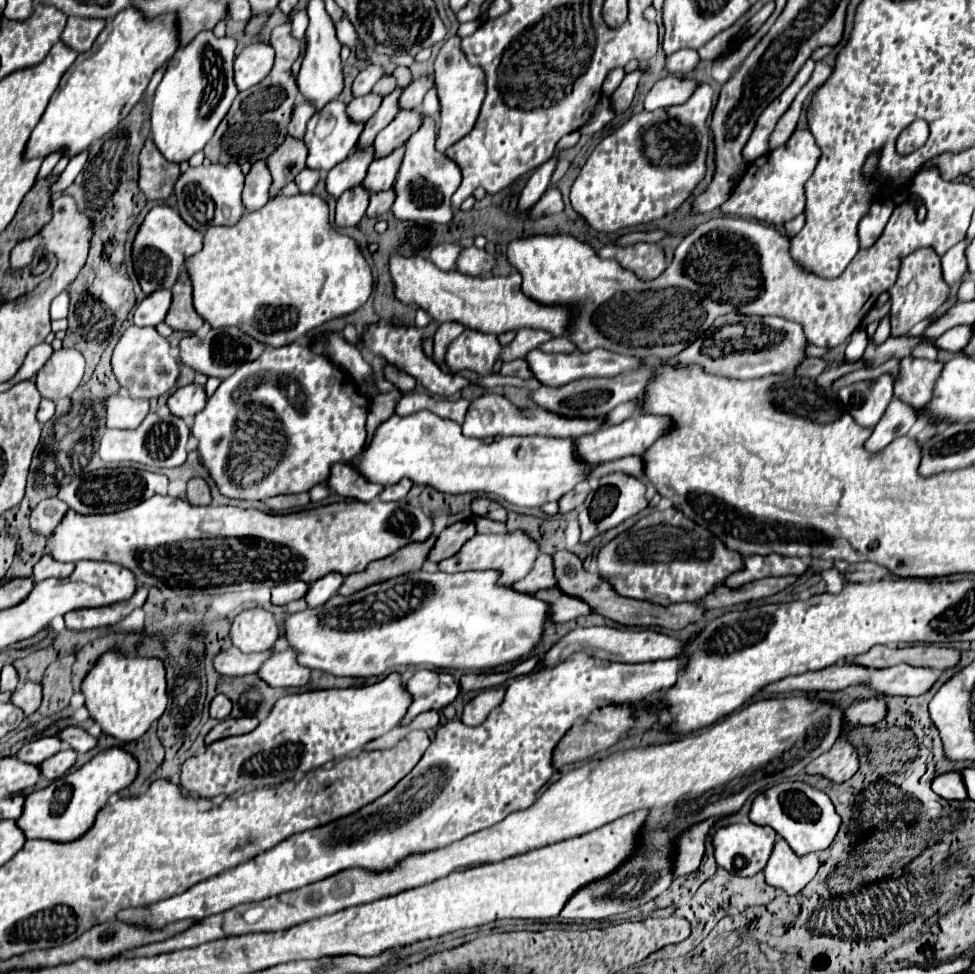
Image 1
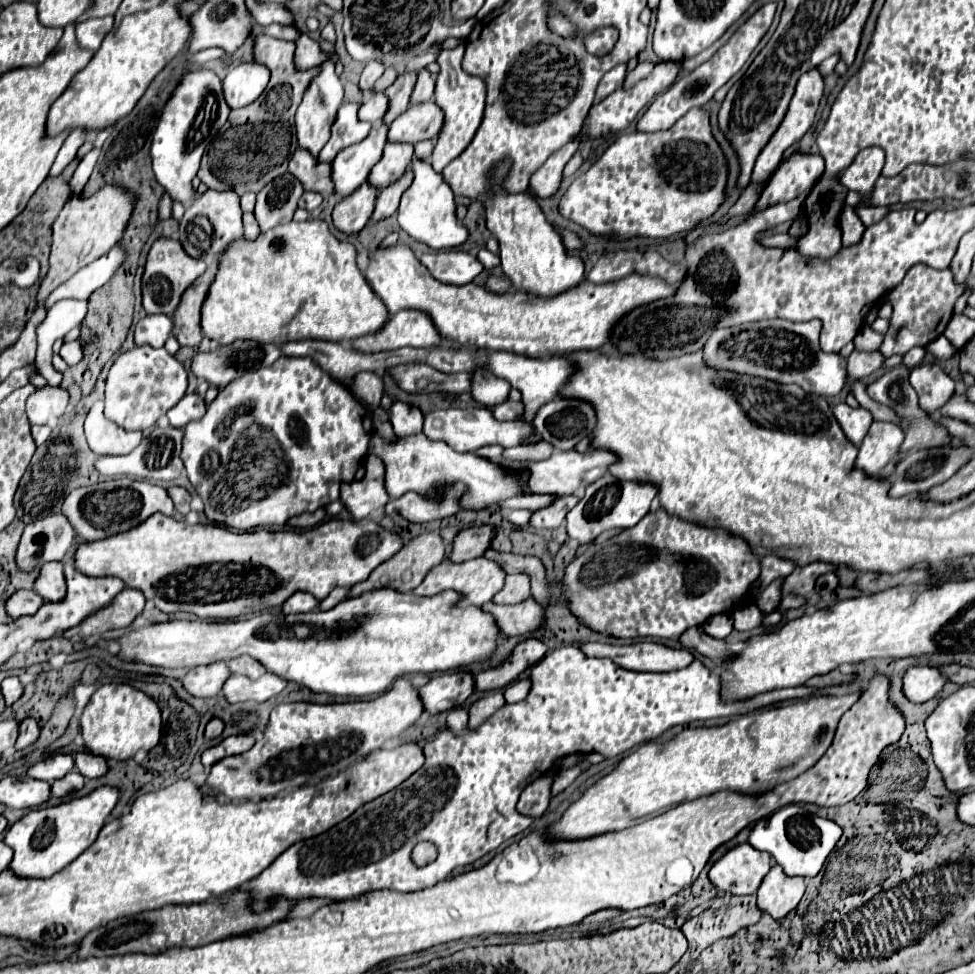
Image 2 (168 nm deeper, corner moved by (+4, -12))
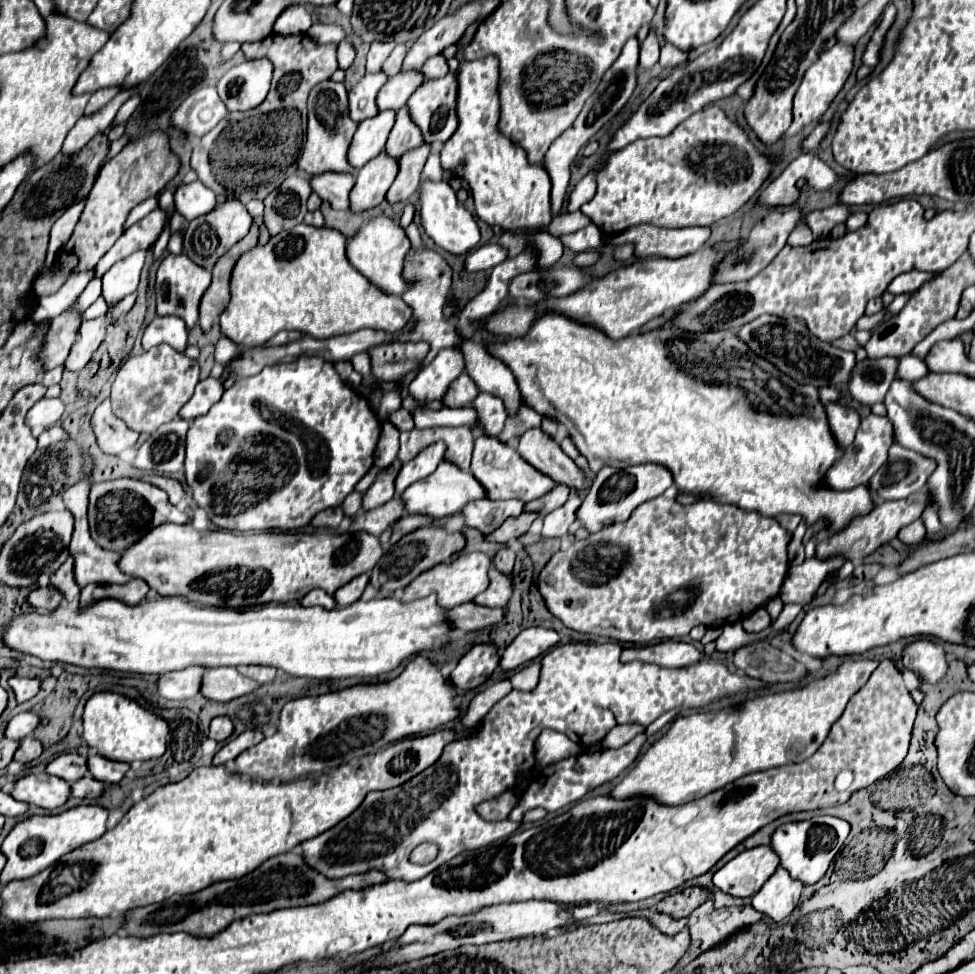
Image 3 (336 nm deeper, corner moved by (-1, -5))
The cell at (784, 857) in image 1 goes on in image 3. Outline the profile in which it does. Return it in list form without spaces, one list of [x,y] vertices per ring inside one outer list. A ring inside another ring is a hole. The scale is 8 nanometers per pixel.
[[[780,866],[774,872],[774,878],[770,878],[752,898],[752,908],[760,914],[770,916],[774,922],[780,922],[796,908],[802,888],[804,886],[798,880],[790,878],[790,874],[786,874],[786,870],[782,870]]]

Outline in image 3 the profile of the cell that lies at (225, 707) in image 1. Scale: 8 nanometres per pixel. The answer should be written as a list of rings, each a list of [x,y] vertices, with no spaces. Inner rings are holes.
[[[218,716],[218,718],[212,720],[208,736],[214,738],[216,742],[224,742],[224,740],[228,740],[228,738],[232,736],[232,732],[234,732],[234,724],[232,724],[232,720],[230,720],[228,716]]]

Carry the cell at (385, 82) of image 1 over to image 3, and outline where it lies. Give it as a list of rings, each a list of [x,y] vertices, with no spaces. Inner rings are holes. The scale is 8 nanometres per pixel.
[[[398,44],[398,46],[392,50],[392,54],[388,56],[388,60],[384,62],[382,70],[384,70],[390,78],[396,76],[396,74],[402,70],[402,62],[404,62],[404,58],[406,58],[406,52],[408,52],[408,48],[406,48],[404,44]]]

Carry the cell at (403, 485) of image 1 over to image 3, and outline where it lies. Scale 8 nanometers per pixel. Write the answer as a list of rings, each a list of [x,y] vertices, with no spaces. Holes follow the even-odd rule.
[[[442,462],[434,474],[430,474],[428,478],[412,484],[410,488],[406,488],[406,492],[402,494],[402,500],[406,502],[406,512],[410,514],[430,514],[434,518],[446,518],[456,514],[464,504],[472,502],[472,500],[480,500],[486,498],[482,484],[476,482],[472,478],[470,472],[458,470],[458,466],[454,466],[452,462]]]

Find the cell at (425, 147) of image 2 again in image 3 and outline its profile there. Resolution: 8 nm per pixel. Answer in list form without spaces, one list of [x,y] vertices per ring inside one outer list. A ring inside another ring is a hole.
[[[431,153],[422,171],[422,181],[440,181],[443,179],[443,173],[439,154]]]

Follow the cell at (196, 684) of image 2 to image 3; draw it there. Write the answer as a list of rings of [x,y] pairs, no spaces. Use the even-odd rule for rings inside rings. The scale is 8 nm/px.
[[[188,666],[178,672],[162,674],[156,682],[156,694],[164,700],[188,700],[198,694],[198,678],[202,678],[202,666]]]

